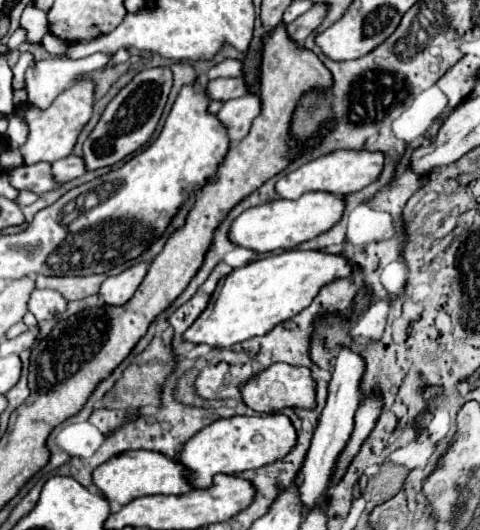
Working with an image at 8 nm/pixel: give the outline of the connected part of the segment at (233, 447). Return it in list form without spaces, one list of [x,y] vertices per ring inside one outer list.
[[[286,414],[222,418],[184,444],[180,462],[192,472],[190,480],[194,488],[210,488],[216,474],[240,474],[248,468],[260,468],[284,458],[296,446],[296,438],[296,428]]]

